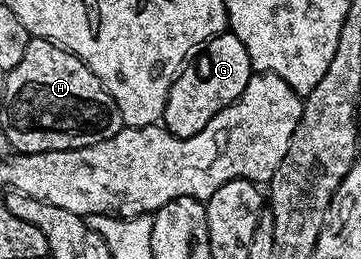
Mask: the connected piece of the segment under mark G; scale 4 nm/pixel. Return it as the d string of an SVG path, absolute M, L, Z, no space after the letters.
M224 32L208 38L200 49L194 51L189 64L184 65L169 88L169 100L165 100L165 112L161 119L163 129L175 138L188 138L201 132L201 128L205 128L217 112L239 99L251 77L253 71L249 52L245 52L245 44L241 44L235 34Z

